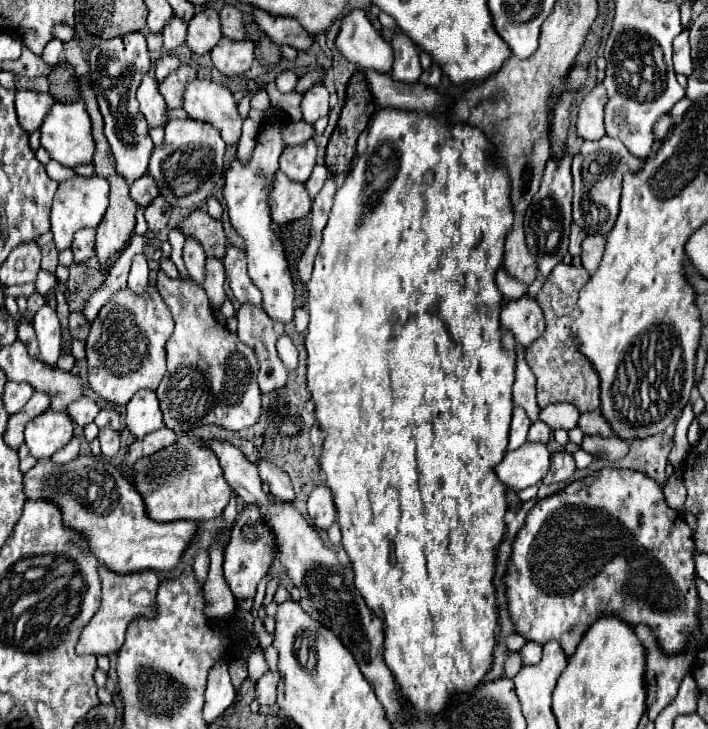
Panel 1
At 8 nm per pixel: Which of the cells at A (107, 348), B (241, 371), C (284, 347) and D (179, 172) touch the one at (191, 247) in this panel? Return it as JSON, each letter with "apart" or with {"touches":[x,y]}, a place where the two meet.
{"A":"apart","B":{"touches":[196,282]},"C":"apart","D":"apart"}

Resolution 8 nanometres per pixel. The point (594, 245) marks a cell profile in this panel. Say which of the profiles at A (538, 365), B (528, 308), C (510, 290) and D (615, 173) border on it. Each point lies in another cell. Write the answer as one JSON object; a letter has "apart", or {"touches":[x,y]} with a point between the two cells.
{"A":{"touches":[585,270]},"B":"apart","C":"apart","D":{"touches":[597,233]}}

